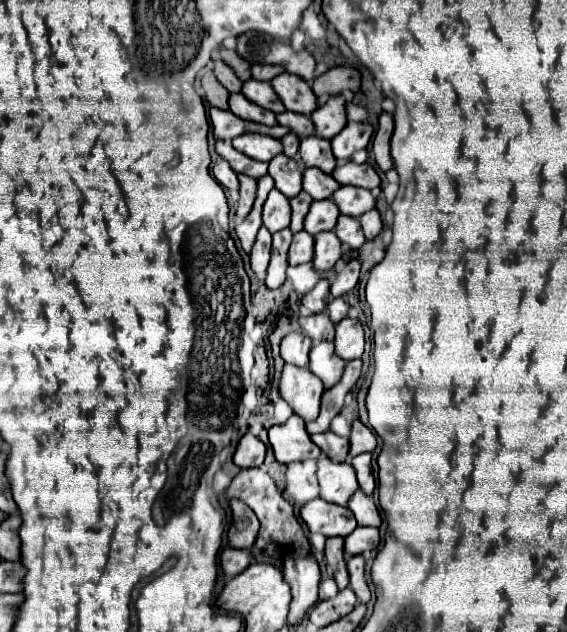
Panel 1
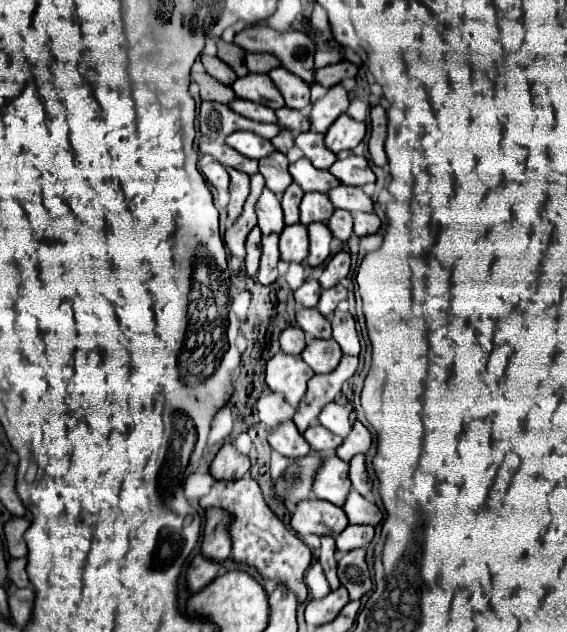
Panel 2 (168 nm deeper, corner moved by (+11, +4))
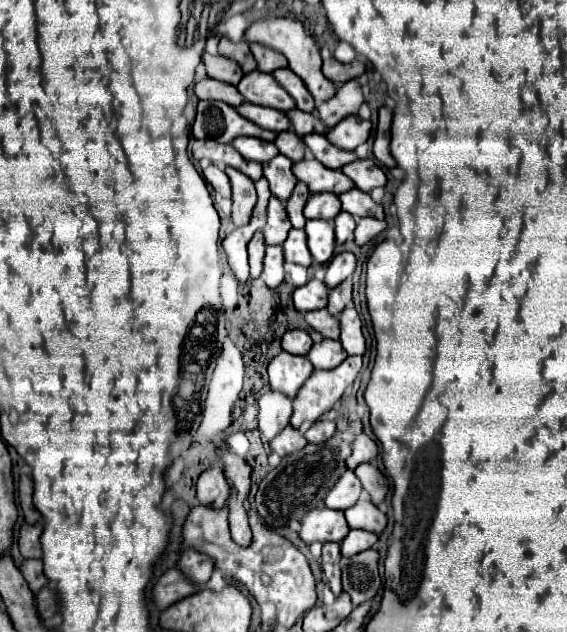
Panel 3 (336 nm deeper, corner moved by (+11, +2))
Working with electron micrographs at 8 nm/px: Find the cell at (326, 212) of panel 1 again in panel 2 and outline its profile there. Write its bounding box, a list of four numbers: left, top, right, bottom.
[300,193,334,225]

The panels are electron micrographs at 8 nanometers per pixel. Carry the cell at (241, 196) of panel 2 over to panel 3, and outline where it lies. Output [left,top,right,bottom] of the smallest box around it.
[226,167,257,227]

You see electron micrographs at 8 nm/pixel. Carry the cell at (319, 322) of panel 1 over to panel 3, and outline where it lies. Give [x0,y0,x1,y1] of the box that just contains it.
[306,309,340,339]

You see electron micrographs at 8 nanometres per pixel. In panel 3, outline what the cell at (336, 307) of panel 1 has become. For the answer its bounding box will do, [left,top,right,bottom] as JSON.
[328,279,352,317]

